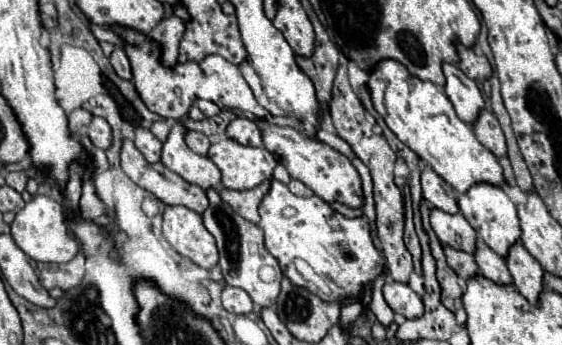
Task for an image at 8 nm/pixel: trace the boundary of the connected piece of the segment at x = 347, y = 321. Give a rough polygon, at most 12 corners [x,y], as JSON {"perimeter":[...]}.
{"perimeter":[[359,301],[341,309],[341,325],[351,325],[363,313]]}

